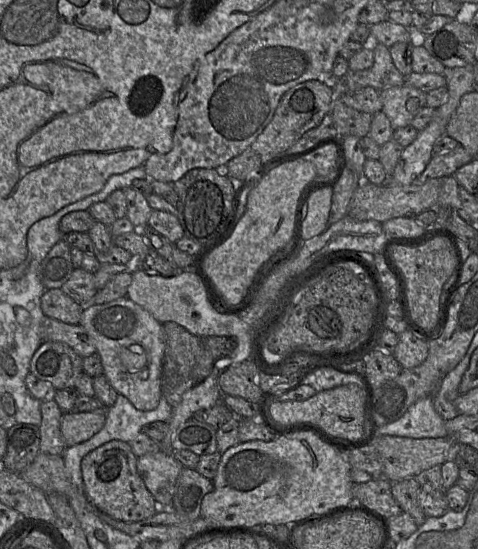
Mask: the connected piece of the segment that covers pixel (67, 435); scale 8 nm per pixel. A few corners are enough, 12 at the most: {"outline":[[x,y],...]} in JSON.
{"outline":[[106,409],[64,413],[66,447],[85,442],[106,421]]}

